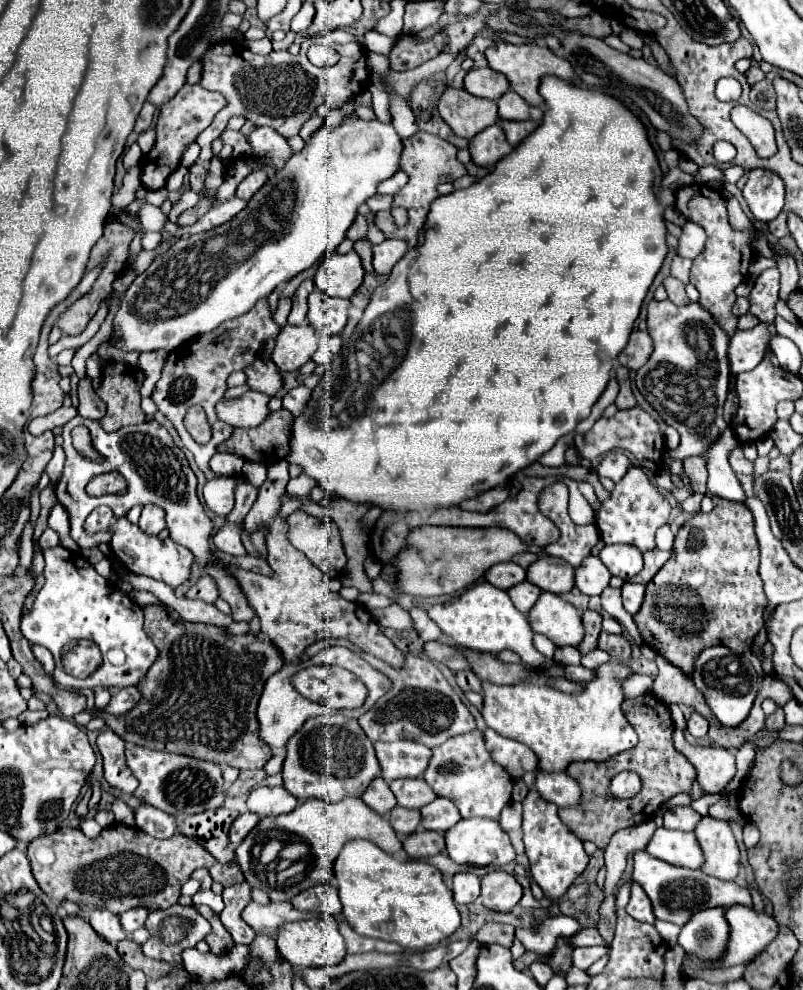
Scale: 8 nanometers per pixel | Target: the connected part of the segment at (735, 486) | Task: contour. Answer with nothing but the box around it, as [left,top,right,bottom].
[704,428,744,502]

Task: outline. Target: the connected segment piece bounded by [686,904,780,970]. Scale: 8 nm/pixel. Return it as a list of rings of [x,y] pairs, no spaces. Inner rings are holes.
[[[734,904],[730,908],[726,908],[724,912],[726,920],[728,920],[728,926],[730,926],[730,940],[728,940],[728,946],[726,946],[726,952],[720,956],[720,960],[716,962],[708,962],[708,960],[702,960],[700,956],[694,956],[694,954],[686,954],[686,960],[690,966],[696,966],[700,970],[712,970],[712,968],[730,968],[730,966],[736,966],[736,964],[750,964],[758,954],[762,954],[766,950],[766,946],[778,936],[778,928],[780,924],[776,922],[774,914],[766,914],[766,912],[756,912],[754,908],[750,906],[744,906],[744,904]]]

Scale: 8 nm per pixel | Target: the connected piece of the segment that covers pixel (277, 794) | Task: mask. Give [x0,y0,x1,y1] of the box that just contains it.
[248,786,298,816]

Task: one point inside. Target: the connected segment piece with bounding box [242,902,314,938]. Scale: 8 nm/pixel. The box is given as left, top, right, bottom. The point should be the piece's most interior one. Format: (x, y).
(266, 920)

